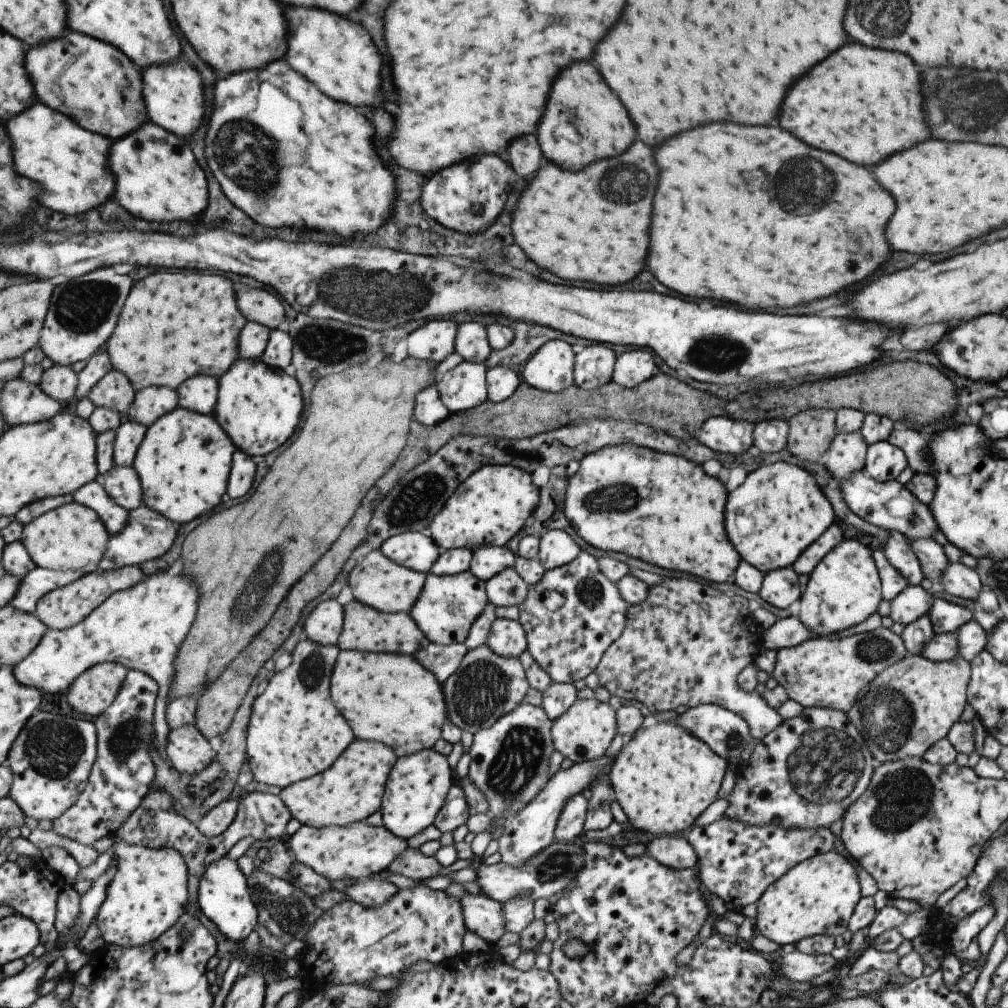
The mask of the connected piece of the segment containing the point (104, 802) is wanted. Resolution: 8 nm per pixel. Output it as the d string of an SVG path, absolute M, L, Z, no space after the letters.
M127 669L125 678L121 683L113 702L104 712L93 720L96 730L96 759L93 761L88 781L83 792L59 818L51 821L51 829L59 836L67 837L79 844L91 847L100 838L112 835L125 822L125 819L137 808L141 799L150 791L150 784L154 777L153 764L149 759L147 744L154 738L151 735L153 724L154 702L158 686L155 680L144 672Z

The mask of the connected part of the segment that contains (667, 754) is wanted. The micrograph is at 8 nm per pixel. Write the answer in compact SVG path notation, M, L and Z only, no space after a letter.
M666 721L637 729L626 737L617 755L613 756L606 776L614 793L613 799L626 815L627 828L657 837L680 836L693 827L696 818L717 798L717 790L727 767L728 761L717 756L704 742Z

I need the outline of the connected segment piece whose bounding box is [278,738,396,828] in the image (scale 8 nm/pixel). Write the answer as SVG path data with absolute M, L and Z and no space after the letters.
M353 739L323 772L283 787L278 797L293 819L302 825L321 828L363 821L380 809L387 775L396 761L392 748L383 743Z

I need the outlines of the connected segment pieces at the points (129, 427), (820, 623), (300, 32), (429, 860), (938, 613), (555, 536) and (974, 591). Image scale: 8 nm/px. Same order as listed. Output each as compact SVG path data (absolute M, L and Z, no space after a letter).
M135 421L120 424L114 430L112 446L112 459L115 465L131 467L141 440L143 440L146 427Z
M842 540L813 567L803 593L798 598L796 616L814 637L823 637L851 628L877 610L882 598L880 576L872 551L857 540Z
M289 8L285 12L285 20L289 34L285 62L295 72L313 82L317 90L329 96L331 100L345 102L351 106L381 106L381 56L373 46L369 34L361 26L341 16L309 8Z
M405 848L385 868L385 873L395 873L407 876L413 880L431 878L445 871L435 860L435 857L426 857L418 849Z
M942 599L933 600L927 615L935 635L955 632L972 620L972 613L967 608Z
M553 529L539 538L537 559L548 571L567 564L579 551L579 546L567 533Z
M950 563L942 572L942 586L945 592L965 600L975 602L982 588L980 576L970 567L962 563Z

